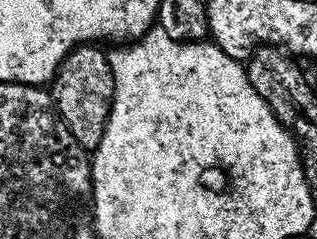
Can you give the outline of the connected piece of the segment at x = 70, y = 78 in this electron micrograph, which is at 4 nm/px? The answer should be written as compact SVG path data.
M94 42L79 44L73 48L60 62L58 73L54 75L48 88L58 117L64 122L64 126L68 126L72 138L76 138L76 142L80 142L80 146L87 150L100 146L100 138L104 138L114 97L114 75L110 57L98 48L101 47Z

